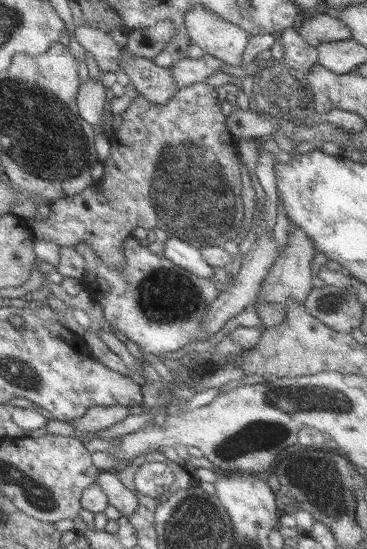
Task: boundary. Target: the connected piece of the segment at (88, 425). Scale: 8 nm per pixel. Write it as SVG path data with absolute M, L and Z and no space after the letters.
M113 404L113 406L93 406L89 408L81 418L76 418L72 420L72 422L67 423L71 423L75 426L75 438L81 441L80 438L83 434L93 434L99 432L99 430L105 430L124 420L127 415L129 415L127 405Z

